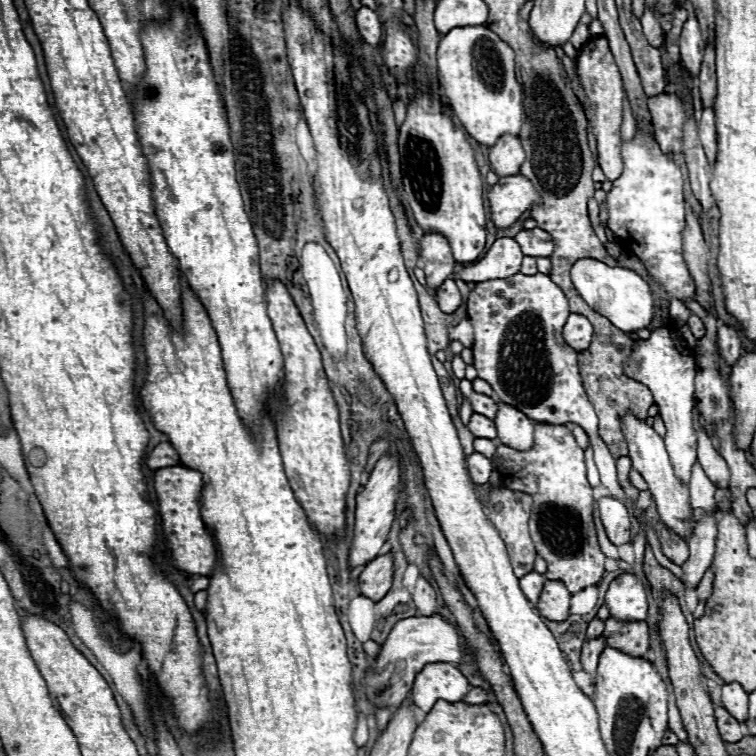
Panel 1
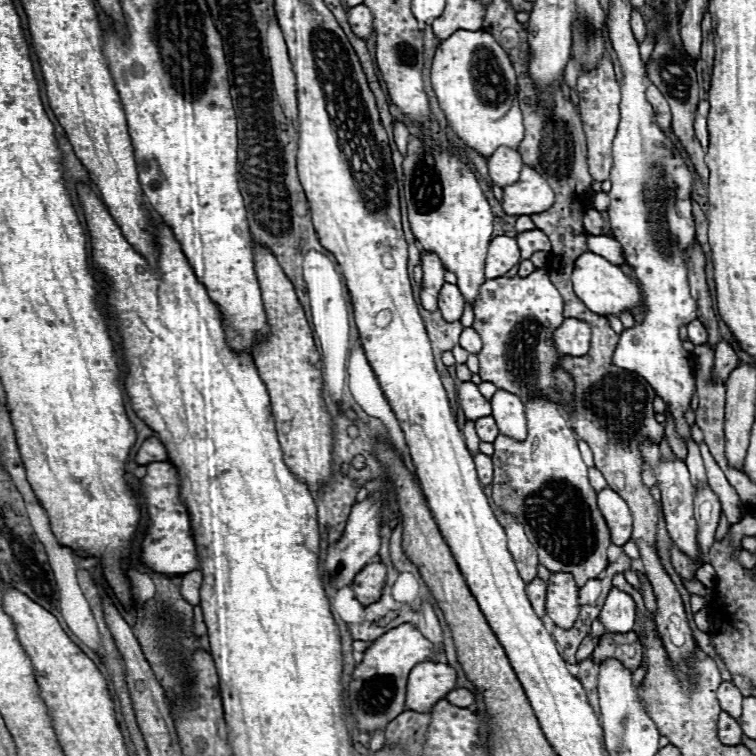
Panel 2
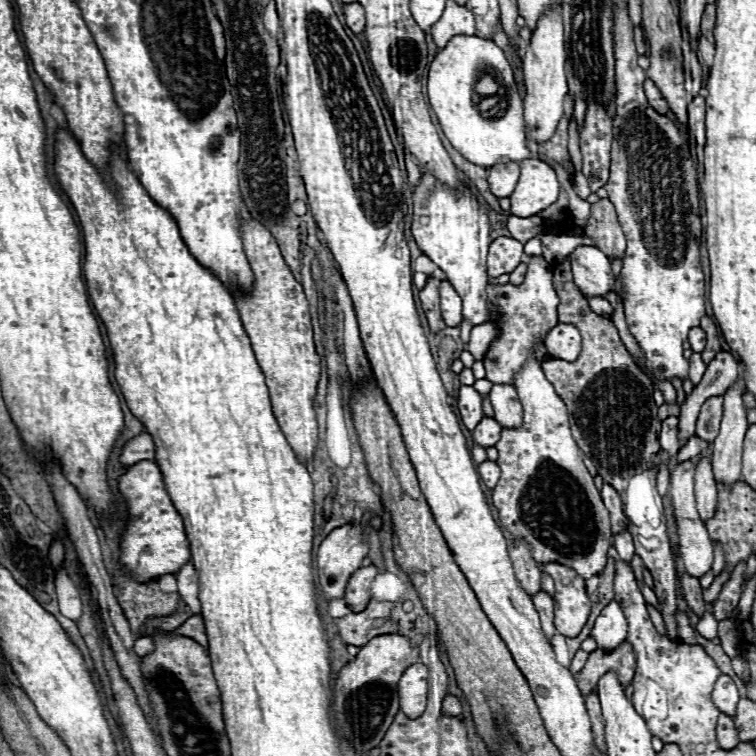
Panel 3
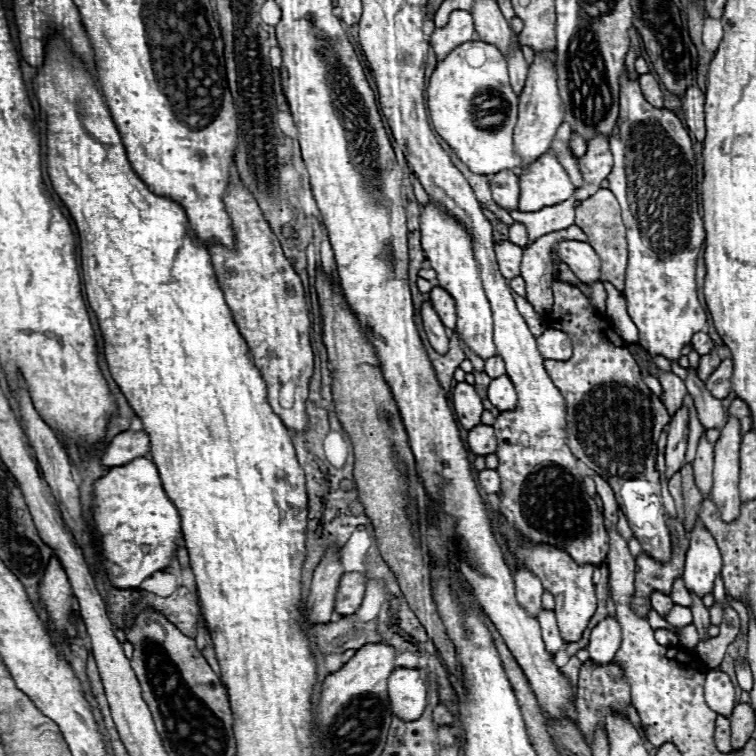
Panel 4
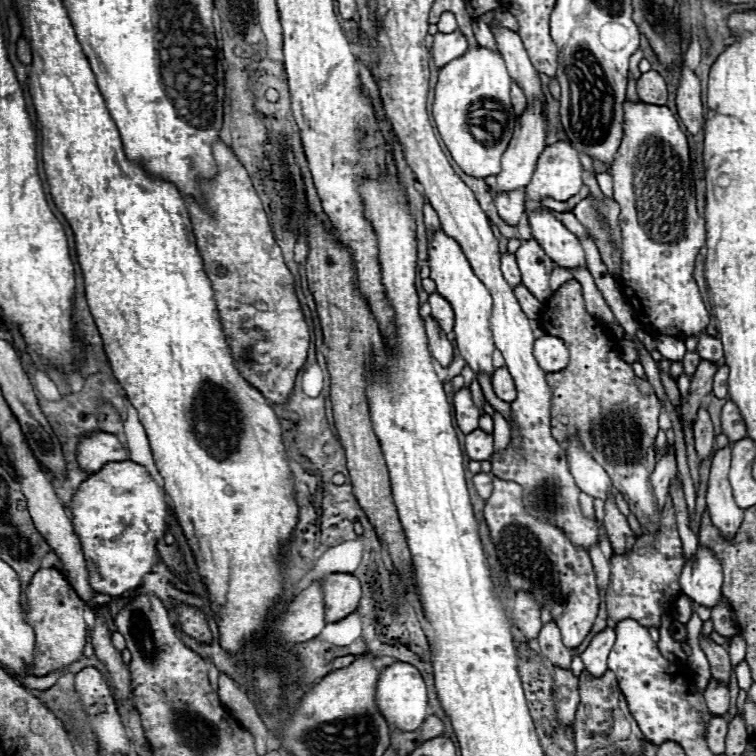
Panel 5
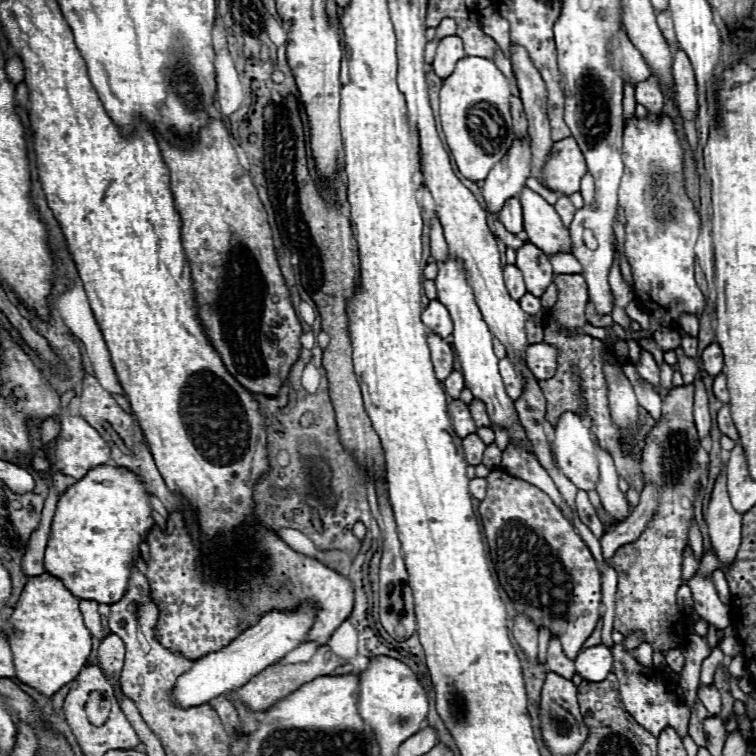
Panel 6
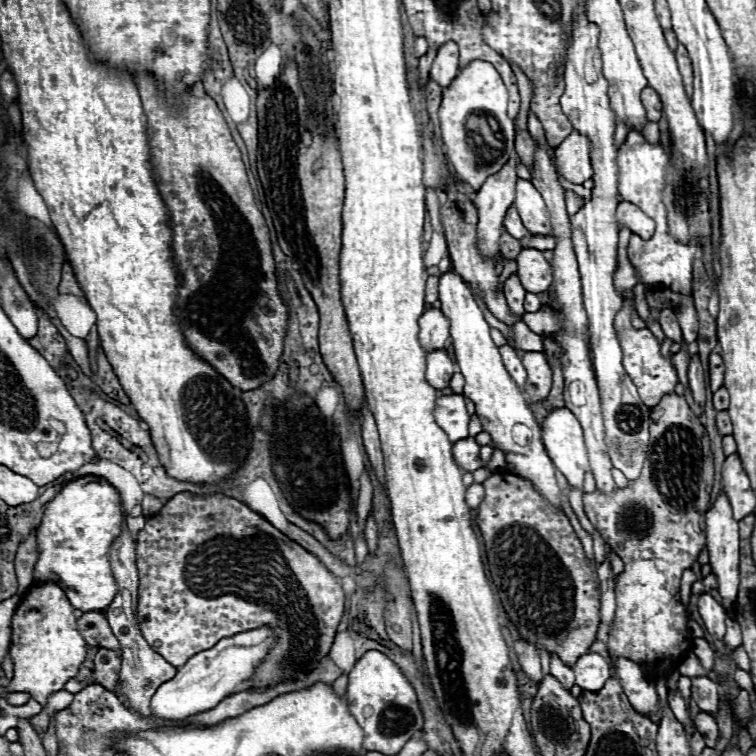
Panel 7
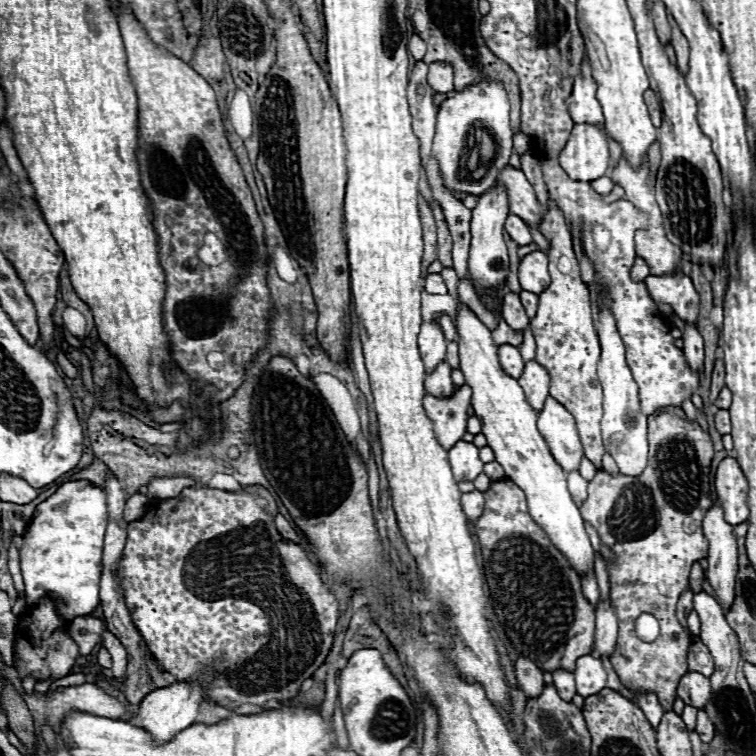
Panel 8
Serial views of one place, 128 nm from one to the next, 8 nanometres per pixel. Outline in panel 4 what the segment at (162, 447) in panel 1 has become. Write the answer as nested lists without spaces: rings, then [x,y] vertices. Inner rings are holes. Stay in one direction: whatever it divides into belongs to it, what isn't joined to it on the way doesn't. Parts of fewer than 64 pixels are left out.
[[[122,432],[110,440],[110,444],[104,448],[100,454],[100,464],[104,466],[124,466],[130,460],[144,456],[148,452],[148,436],[144,432],[132,434],[132,432]]]

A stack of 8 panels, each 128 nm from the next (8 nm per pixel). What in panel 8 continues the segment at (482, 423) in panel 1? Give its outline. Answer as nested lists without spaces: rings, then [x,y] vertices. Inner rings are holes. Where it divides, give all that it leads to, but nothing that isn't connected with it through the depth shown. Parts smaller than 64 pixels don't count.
[[[458,442],[448,450],[448,458],[454,470],[456,482],[472,482],[482,474],[484,462],[478,458],[478,448],[472,442]]]

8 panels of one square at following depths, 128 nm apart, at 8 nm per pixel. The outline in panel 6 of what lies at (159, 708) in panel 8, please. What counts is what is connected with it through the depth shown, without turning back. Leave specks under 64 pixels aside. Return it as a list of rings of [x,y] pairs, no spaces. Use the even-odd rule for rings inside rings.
[[[302,604],[294,612],[270,612],[270,614],[266,614],[256,626],[242,632],[228,646],[224,646],[216,652],[204,654],[198,660],[194,660],[190,672],[184,672],[176,680],[174,688],[170,690],[172,704],[178,704],[180,708],[202,706],[218,696],[224,696],[232,690],[242,688],[256,674],[260,674],[270,664],[278,662],[290,650],[300,646],[310,630],[310,626],[312,626],[312,622],[314,622],[314,610],[310,604]]]

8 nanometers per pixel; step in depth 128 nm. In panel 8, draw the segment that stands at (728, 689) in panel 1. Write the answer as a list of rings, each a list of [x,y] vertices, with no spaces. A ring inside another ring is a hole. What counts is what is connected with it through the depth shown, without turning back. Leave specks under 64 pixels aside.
[[[686,672],[678,682],[676,694],[684,700],[684,704],[690,704],[694,708],[704,708],[704,704],[710,700],[712,694],[710,680],[698,672]]]

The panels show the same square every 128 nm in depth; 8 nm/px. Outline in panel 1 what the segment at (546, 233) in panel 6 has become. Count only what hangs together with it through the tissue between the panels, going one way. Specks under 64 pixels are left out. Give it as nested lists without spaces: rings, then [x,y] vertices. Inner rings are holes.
[[[582,258],[572,266],[570,276],[572,276],[574,288],[586,300],[586,304],[594,312],[606,316],[616,328],[624,332],[634,332],[650,326],[656,312],[656,298],[650,286],[636,272],[626,268],[612,268],[594,258]]]

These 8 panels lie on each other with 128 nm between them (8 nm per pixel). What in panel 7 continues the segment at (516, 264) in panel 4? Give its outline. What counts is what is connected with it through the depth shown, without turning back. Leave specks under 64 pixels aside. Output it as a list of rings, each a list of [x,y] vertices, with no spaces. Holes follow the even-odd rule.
[[[512,274],[506,282],[504,282],[504,296],[506,296],[506,302],[508,302],[508,308],[514,316],[522,316],[524,314],[524,294],[526,290],[522,288],[520,280],[516,274]]]

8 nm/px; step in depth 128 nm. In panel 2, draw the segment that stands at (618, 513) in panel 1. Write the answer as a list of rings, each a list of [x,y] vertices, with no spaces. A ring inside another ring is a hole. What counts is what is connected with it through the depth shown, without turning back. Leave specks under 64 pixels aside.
[[[604,488],[598,492],[598,506],[608,522],[612,542],[616,546],[624,546],[632,534],[632,514],[626,502],[612,488]]]

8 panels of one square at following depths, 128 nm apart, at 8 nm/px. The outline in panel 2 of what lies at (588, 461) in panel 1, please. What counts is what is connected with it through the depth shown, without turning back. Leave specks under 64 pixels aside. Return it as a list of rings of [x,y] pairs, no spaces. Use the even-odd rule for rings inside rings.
[[[595,467],[588,469],[589,481],[591,486],[599,492],[607,487],[607,482],[602,473]]]

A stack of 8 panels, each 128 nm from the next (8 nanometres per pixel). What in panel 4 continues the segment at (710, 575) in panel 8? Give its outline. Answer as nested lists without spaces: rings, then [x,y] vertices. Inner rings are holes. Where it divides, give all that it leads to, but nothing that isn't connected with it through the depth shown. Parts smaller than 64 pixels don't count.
[[[728,418],[718,442],[714,444],[714,486],[710,500],[716,504],[722,522],[734,522],[740,514],[738,476],[740,476],[740,424],[736,418]]]

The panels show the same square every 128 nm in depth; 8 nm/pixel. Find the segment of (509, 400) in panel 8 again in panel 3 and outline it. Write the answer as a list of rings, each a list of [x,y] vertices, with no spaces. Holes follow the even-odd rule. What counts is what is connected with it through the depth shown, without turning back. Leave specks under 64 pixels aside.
[[[422,176],[414,188],[414,220],[412,234],[420,250],[446,274],[446,280],[462,298],[462,316],[472,326],[488,322],[488,274],[486,254],[490,246],[490,224],[486,210],[478,204],[470,188],[464,188],[460,196],[454,196],[450,188],[436,182],[434,176]]]

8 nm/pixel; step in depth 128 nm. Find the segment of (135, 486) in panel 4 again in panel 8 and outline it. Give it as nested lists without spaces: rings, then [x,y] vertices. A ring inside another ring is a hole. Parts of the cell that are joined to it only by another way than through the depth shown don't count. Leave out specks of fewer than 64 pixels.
[[[86,480],[62,484],[48,500],[36,506],[20,548],[26,602],[30,606],[40,604],[48,596],[58,604],[58,614],[64,620],[74,620],[76,616],[90,614],[100,604],[98,588],[106,518],[106,496],[102,488]]]

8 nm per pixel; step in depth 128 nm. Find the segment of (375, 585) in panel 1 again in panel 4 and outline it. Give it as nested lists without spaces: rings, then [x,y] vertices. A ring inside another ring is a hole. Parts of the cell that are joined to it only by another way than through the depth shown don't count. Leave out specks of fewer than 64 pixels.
[[[344,572],[340,578],[338,590],[336,590],[336,600],[334,600],[334,612],[348,616],[358,610],[362,604],[366,590],[366,576],[360,572]]]

